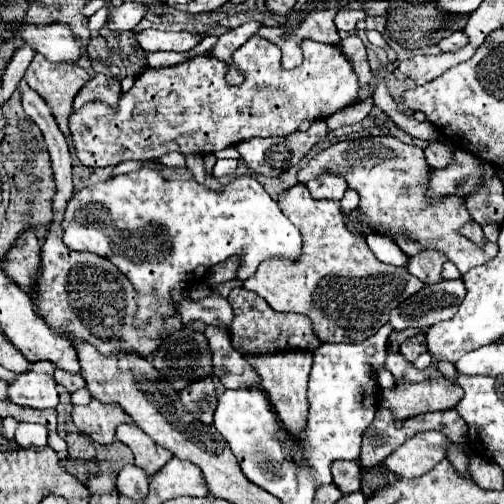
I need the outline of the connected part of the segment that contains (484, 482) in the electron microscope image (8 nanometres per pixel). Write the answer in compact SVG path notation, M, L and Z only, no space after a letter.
M469 456L469 472L473 482L483 490L503 490L503 472L501 468L485 456Z

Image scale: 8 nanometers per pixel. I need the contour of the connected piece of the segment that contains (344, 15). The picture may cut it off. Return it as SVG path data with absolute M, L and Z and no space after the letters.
M341 10L341 12L337 12L337 16L335 16L335 26L337 26L337 30L345 30L345 32L353 32L355 30L355 24L359 22L359 20L365 20L365 12L361 12L361 10Z

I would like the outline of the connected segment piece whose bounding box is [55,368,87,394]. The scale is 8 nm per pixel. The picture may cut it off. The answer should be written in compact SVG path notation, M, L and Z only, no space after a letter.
M55 368L55 380L57 380L57 384L61 384L69 394L73 394L73 392L77 392L77 390L81 390L81 388L87 386L81 374L71 374L71 372L59 370L59 368Z

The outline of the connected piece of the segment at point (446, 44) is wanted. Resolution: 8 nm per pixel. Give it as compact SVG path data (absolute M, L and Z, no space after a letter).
M453 32L451 36L447 36L439 42L439 48L445 52L455 52L455 50L467 46L467 42L469 42L469 38L465 36L465 32Z

